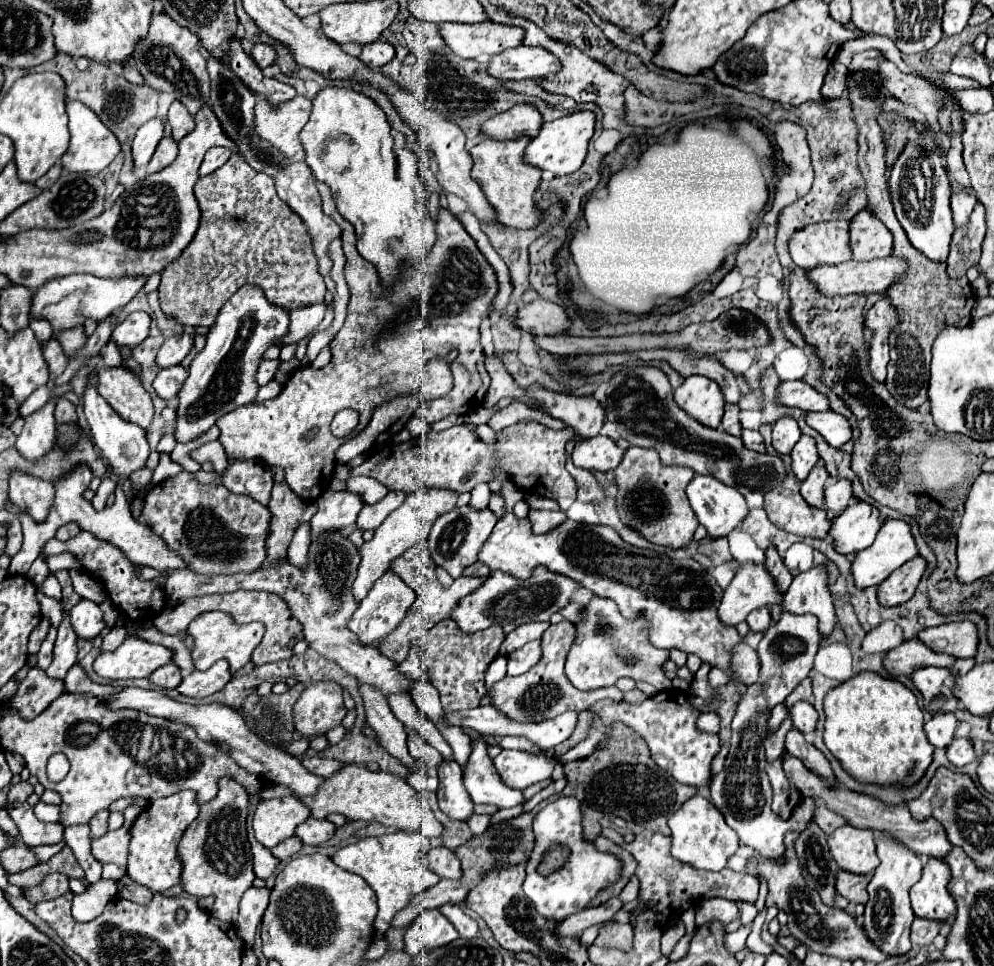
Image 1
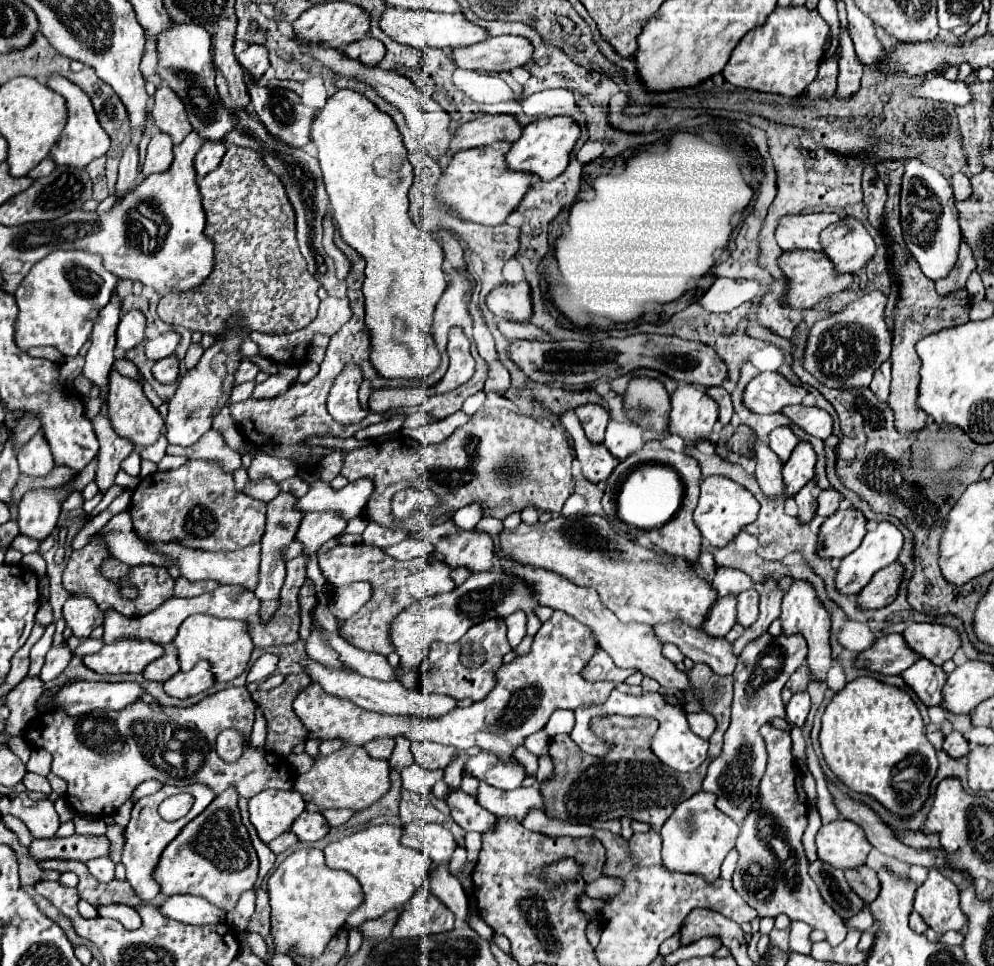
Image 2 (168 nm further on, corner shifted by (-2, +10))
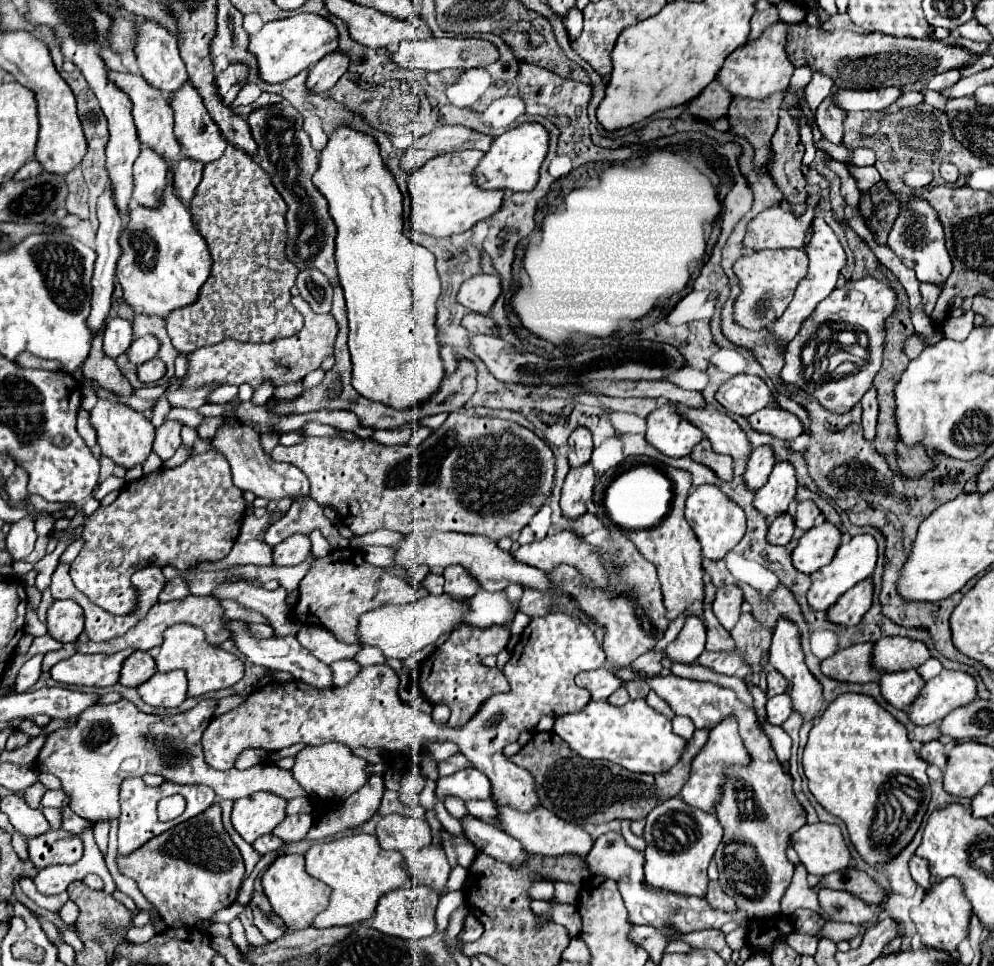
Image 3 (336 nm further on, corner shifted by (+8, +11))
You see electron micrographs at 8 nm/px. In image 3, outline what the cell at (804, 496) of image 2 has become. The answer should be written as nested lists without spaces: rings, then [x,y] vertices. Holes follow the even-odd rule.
[[[784,512],[780,514],[772,524],[770,524],[770,530],[768,530],[768,542],[772,544],[788,544],[792,540],[792,534],[794,534],[794,518]]]

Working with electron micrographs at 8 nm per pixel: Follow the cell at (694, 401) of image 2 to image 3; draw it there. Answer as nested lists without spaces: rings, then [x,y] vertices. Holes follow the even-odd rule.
[[[662,402],[652,414],[648,414],[646,440],[672,458],[688,456],[704,438],[702,430],[680,414],[682,408],[684,404]]]

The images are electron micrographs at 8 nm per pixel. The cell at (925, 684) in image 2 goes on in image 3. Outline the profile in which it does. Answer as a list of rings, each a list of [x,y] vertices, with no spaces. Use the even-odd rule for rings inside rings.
[[[904,670],[904,672],[890,672],[880,678],[880,688],[882,696],[896,708],[900,710],[910,710],[914,700],[918,698],[916,694],[922,692],[926,686],[924,678],[916,670]]]

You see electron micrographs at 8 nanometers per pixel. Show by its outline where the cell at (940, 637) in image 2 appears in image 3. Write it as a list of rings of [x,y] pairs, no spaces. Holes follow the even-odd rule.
[[[886,636],[874,644],[874,664],[886,672],[910,670],[922,666],[930,660],[930,650],[922,640],[912,640],[904,636]]]

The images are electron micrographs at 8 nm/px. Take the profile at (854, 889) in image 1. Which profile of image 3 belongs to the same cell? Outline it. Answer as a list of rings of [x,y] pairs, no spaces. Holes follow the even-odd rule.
[[[846,868],[840,872],[834,872],[830,876],[824,876],[818,884],[818,888],[836,888],[836,890],[846,890],[866,904],[874,902],[878,904],[882,900],[882,888],[862,870],[856,868]]]

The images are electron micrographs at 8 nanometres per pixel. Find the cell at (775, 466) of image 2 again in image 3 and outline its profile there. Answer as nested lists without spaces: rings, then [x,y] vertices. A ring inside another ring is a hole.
[[[684,408],[682,414],[692,420],[692,424],[700,426],[704,436],[710,440],[712,448],[722,454],[730,454],[736,462],[746,464],[750,454],[752,454],[752,444],[746,436],[746,432],[724,412],[718,410],[692,410]]]

